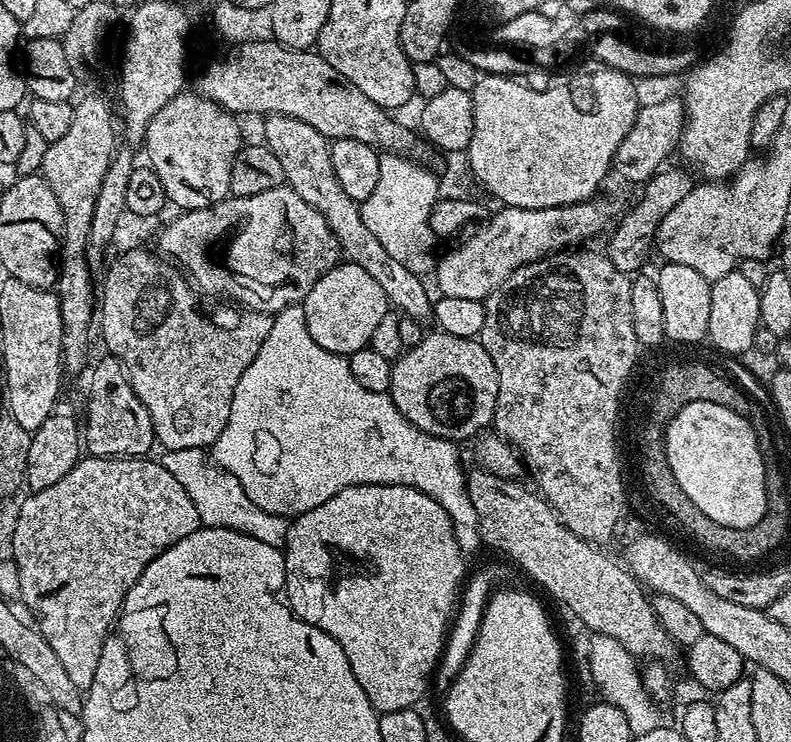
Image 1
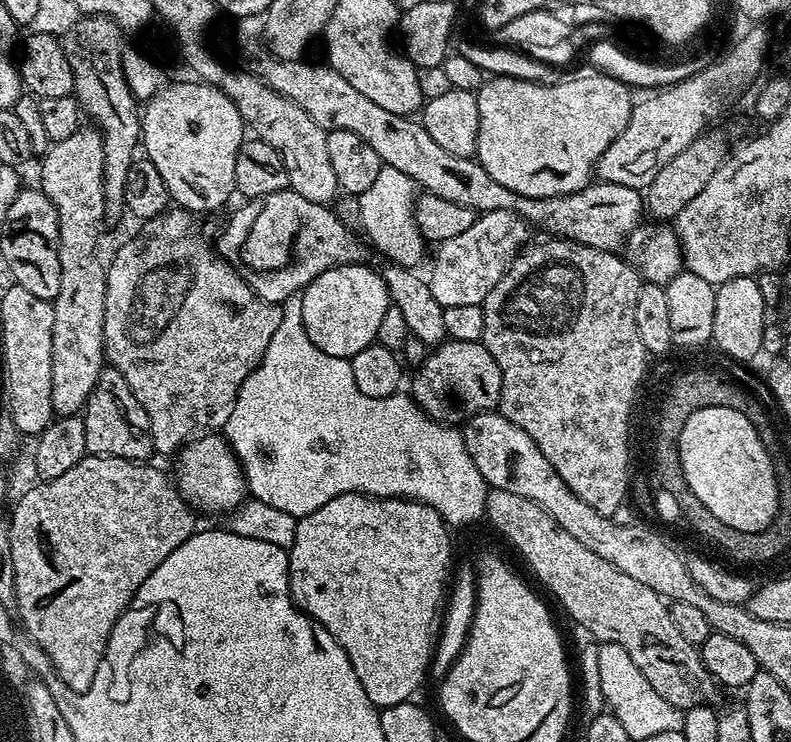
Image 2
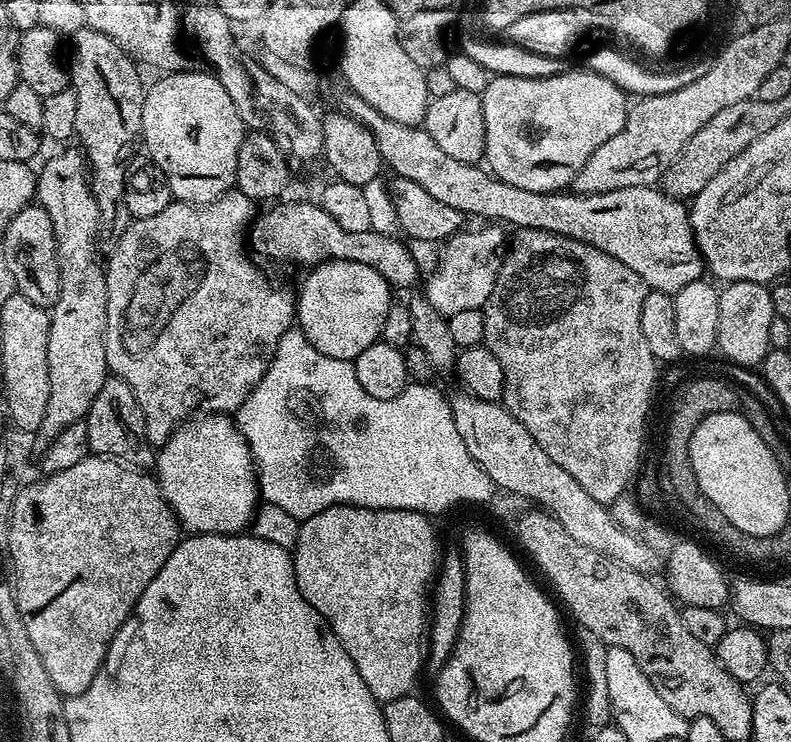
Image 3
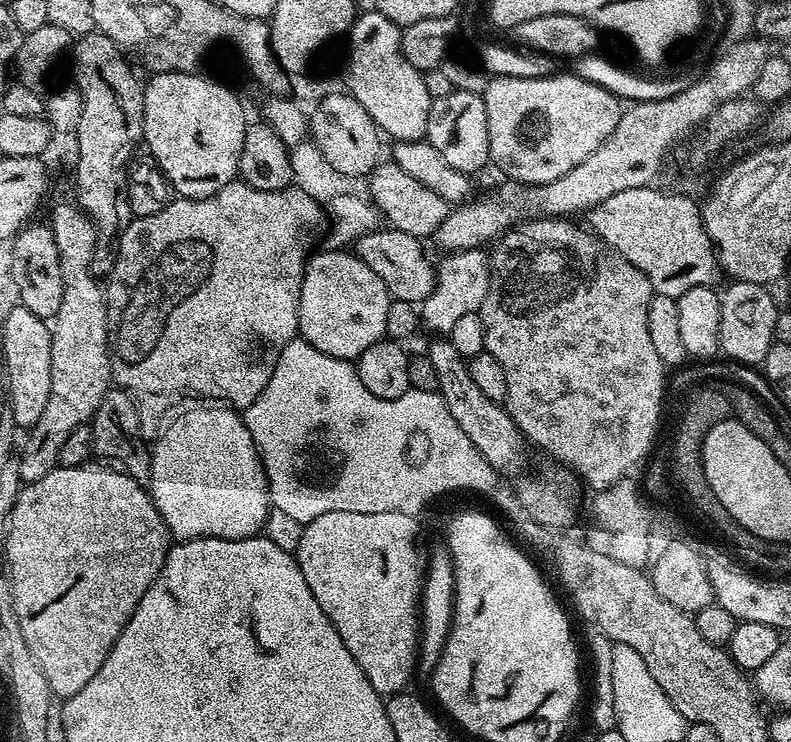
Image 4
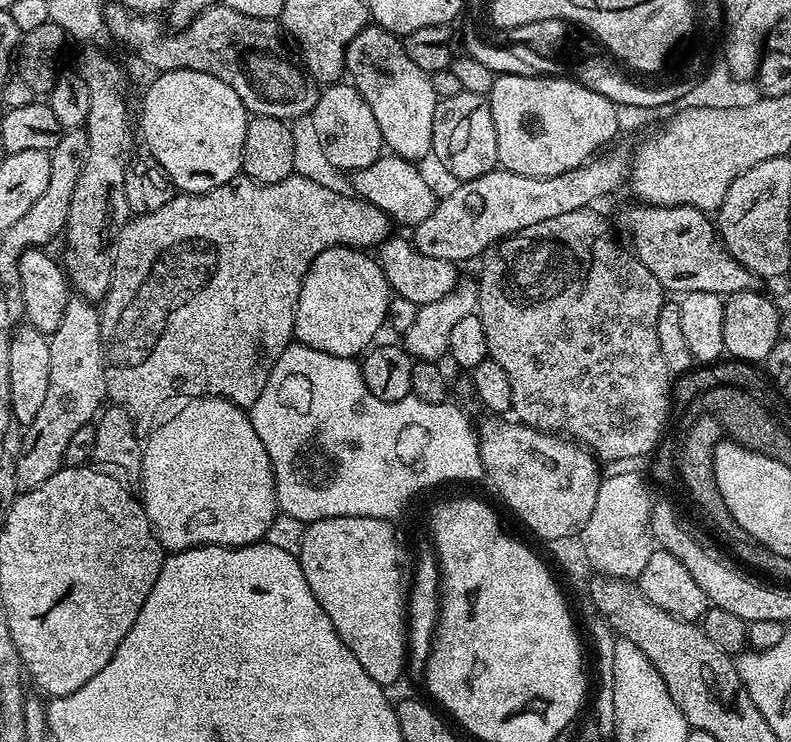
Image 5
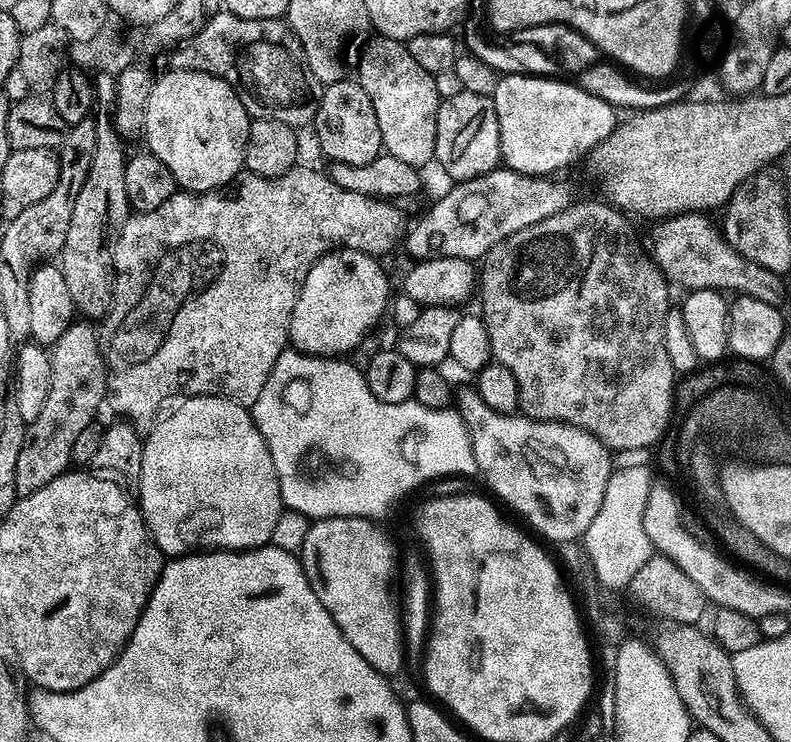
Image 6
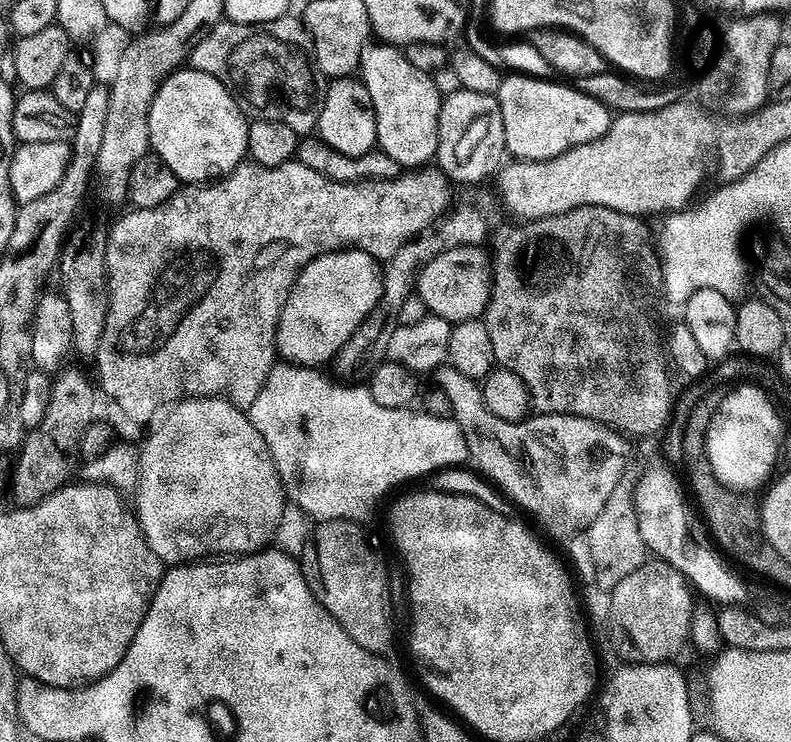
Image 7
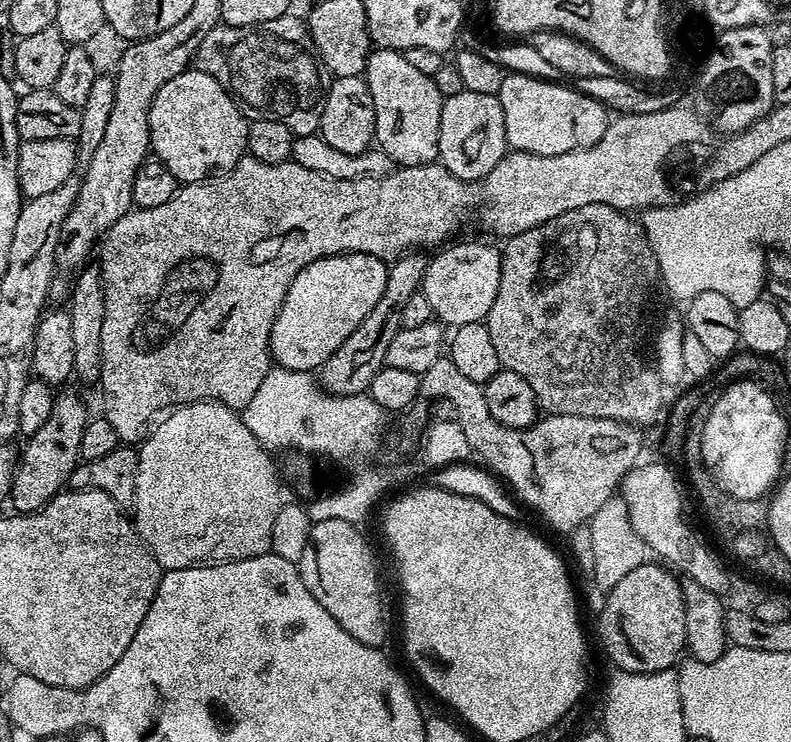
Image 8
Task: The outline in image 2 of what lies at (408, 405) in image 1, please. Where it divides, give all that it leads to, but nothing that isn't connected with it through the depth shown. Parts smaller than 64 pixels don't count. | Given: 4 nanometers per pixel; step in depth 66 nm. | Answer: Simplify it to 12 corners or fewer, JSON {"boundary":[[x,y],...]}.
{"boundary":[[445,339],[416,380],[469,413],[495,409],[502,370],[483,342]]}

